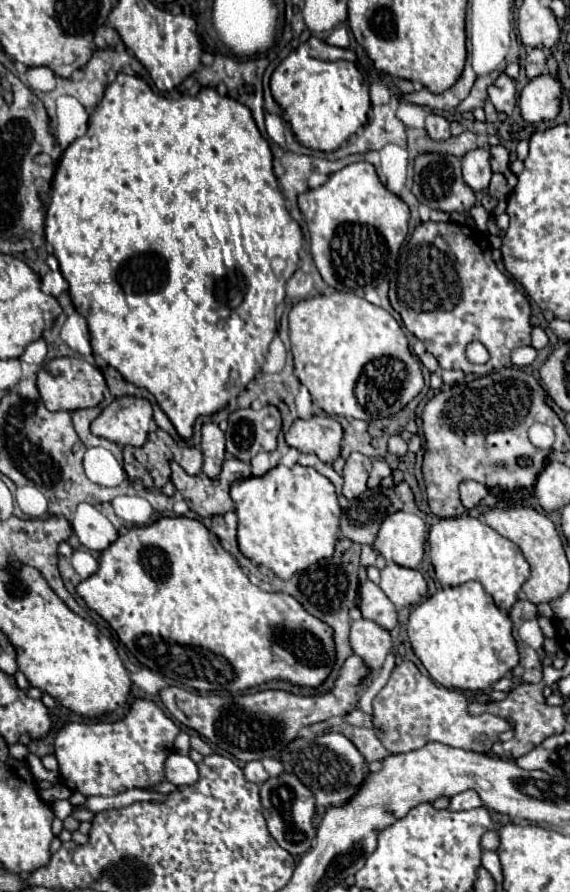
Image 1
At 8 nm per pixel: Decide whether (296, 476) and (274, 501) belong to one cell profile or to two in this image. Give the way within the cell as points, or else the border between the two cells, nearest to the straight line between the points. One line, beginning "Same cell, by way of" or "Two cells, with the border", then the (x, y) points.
Same cell, by way of (299, 493), (283, 500)

